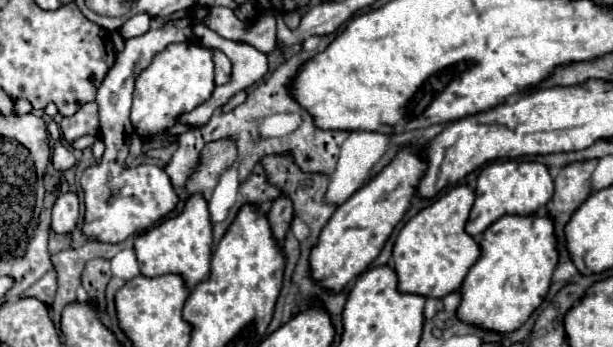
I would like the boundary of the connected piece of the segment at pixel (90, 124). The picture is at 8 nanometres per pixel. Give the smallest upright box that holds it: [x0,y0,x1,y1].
[67,103,99,141]

